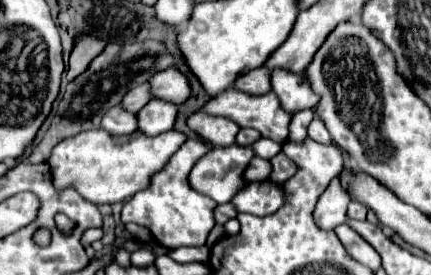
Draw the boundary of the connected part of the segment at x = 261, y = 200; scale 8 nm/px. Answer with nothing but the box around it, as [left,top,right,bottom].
[231,181,285,215]

